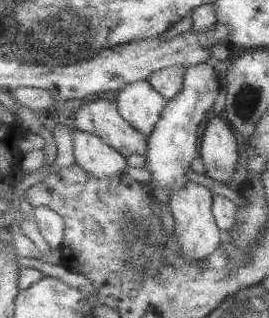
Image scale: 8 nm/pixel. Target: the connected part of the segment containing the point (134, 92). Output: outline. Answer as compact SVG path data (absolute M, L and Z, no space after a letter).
M141 80L140 82L125 86L118 92L116 101L120 114L123 115L128 122L131 122L132 126L148 137L154 132L156 125L163 117L163 110L169 103L167 98L164 98L164 95L160 94L160 91L151 85L149 80Z

